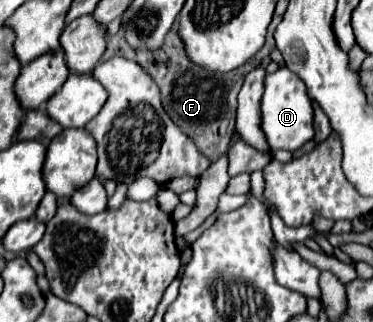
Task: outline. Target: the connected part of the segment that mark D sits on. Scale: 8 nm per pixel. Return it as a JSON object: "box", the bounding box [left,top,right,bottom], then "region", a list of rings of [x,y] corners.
{"box":[261,68,315,150],"region":[[[279,68],[273,74],[265,76],[265,94],[261,100],[261,112],[263,112],[263,132],[267,136],[267,142],[271,150],[299,150],[305,142],[309,142],[315,136],[313,130],[313,106],[307,96],[307,88],[301,82],[297,74],[293,74],[289,68]]]}

